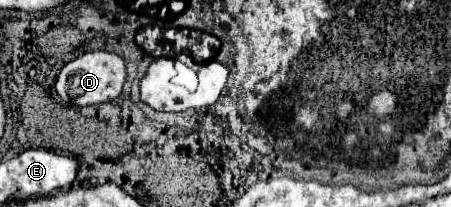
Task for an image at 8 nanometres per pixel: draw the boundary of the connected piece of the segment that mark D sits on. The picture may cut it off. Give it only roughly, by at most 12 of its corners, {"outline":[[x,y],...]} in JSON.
{"outline":[[88,51],[68,61],[56,91],[70,105],[116,99],[124,59]]}

